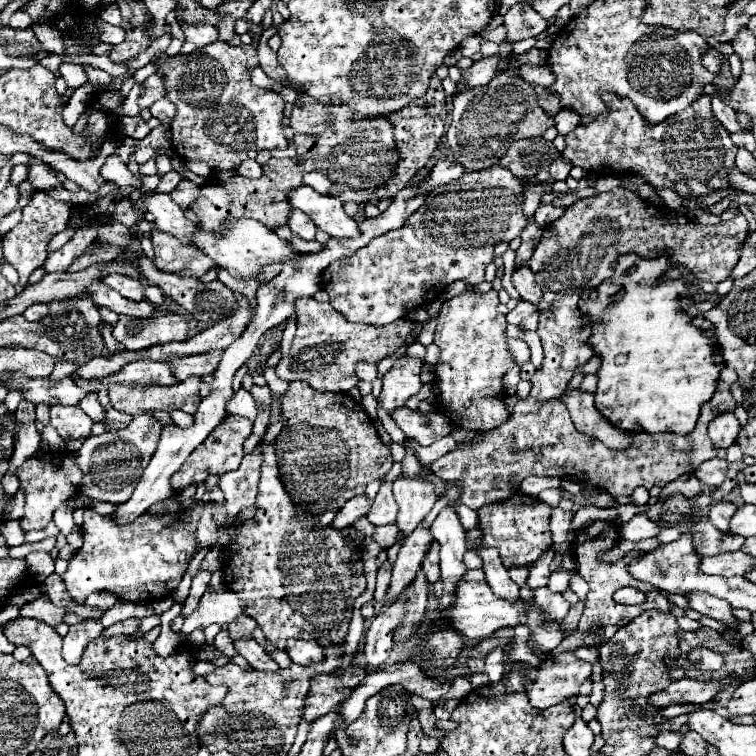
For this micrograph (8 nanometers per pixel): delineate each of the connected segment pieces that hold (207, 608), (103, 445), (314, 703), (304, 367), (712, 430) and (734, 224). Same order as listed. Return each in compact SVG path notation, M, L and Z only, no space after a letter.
M207 590L195 612L185 620L181 634L191 634L197 628L207 628L209 624L229 624L243 612L241 598L237 592L229 590Z
M151 412L135 416L127 428L111 430L101 436L89 436L83 446L75 452L75 460L83 470L83 484L81 492L103 502L121 504L123 500L131 498L147 460L151 460L151 452L155 452L155 444L159 444L163 424L151 416Z
M349 666L349 678L347 678L347 668L333 674L319 674L311 678L311 688L309 694L305 696L305 706L303 706L303 718L307 722L313 722L319 716L331 712L359 686L365 674L367 674L365 668Z
M299 298L295 302L295 312L297 332L289 352L275 366L275 374L287 382L303 380L317 392L351 390L357 384L355 364L359 360L379 364L383 358L393 356L399 346L415 342L419 334L419 324L407 320L395 320L387 326L351 324L349 320L343 320L343 316L339 316L329 302L317 302L313 298Z
M733 412L719 414L711 424L709 424L709 438L715 448L729 448L735 444L739 434L739 420L735 418Z
M625 188L601 192L593 198L585 198L585 200L579 200L577 204L569 206L559 220L555 220L553 224L549 224L543 230L541 242L537 244L537 248L529 260L529 268L533 270L535 280L543 290L543 298L537 304L537 308L539 308L537 334L543 342L543 350L545 350L545 360L543 360L541 368L531 376L533 388L531 388L529 396L535 398L539 404L561 398L567 390L569 380L573 378L571 374L575 372L575 368L583 366L591 358L593 352L591 352L591 346L587 344L589 332L587 332L587 328L583 330L583 318L581 318L577 304L579 304L579 298L583 292L591 292L597 284L601 284L605 278L611 276L611 262L615 262L619 254L635 252L639 256L655 256L655 254L663 252L663 254L669 254L677 264L683 264L685 268L689 268L695 278L717 284L731 276L731 270L739 262L737 250L745 242L747 234L749 234L749 222L745 220L743 214L737 214L735 218L719 222L715 226L703 226L703 224L687 220L687 216L677 216L677 214L669 212L667 208L659 208L649 202L643 202L635 192L629 192Z

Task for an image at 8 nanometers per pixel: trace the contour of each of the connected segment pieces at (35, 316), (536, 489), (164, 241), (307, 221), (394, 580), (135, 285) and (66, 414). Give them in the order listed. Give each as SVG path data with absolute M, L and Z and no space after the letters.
M33 304L33 306L29 306L29 308L23 312L25 320L29 320L29 322L37 322L37 320L41 320L45 314L47 314L47 304Z
M529 476L521 482L519 492L527 494L527 496L537 496L541 490L545 488L559 488L561 480L559 478L539 478L539 476Z
M146 212L144 218L152 223L151 240L154 250L155 266L163 272L171 272L177 276L203 276L217 264L193 248L191 244L179 244L173 236L160 232L154 223L153 215Z
M295 208L291 210L291 216L289 216L289 224L287 226L291 228L291 232L295 236L299 236L303 240L315 240L315 232L317 232L315 224L311 222L311 218L307 218L303 212L299 212Z
M419 524L415 528L415 532L411 532L411 536L405 538L399 556L395 560L393 566L393 576L391 576L391 584L387 590L387 596L399 596L409 584L411 580L417 576L417 570L421 568L421 562L429 550L433 542L433 536L427 534L427 524Z
M109 274L103 278L103 282L133 302L141 302L145 298L145 294L143 294L145 286L141 280L135 280L135 278L123 276L123 274Z
M51 406L51 426L61 434L63 440L77 440L91 434L93 420L81 410L71 406Z

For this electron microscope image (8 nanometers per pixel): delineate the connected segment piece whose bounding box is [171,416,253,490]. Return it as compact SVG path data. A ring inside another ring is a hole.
M227 416L223 420L223 424L219 424L219 428L215 428L211 432L211 436L207 436L207 440L203 444L199 444L193 450L193 454L187 458L187 462L173 474L173 478L171 478L173 490L183 490L191 484L201 484L211 474L225 474L225 472L237 470L243 460L243 442L251 434L251 428L253 428L253 422L249 418Z

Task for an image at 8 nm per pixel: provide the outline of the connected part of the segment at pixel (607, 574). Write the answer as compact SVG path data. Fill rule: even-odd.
M597 520L597 522L593 522L591 526L583 528L583 530L577 534L577 540L575 540L575 544L573 544L573 550L575 550L575 556L577 556L579 574L581 574L583 580L589 584L587 608L585 608L581 620L579 620L579 628L581 628L581 630L589 630L593 624L597 624L597 626L609 626L609 624L617 624L617 622L621 622L621 620L627 620L627 622L629 622L629 620L637 618L641 612L651 610L651 608L661 610L661 612L669 612L671 606L673 606L667 598L663 598L663 596L657 592L657 588L651 588L651 584L645 584L645 582L635 580L635 578L627 572L629 560L639 558L641 552L631 552L627 558L623 558L623 560L617 562L617 564L605 564L605 562L601 560L601 556L603 556L607 550L611 550L611 548L617 544L617 540L619 540L619 536L617 536L615 532L617 532L617 530L615 530L615 524L613 524L613 522ZM625 586L633 586L633 588L637 588L639 592L643 592L643 594L647 596L647 602L645 602L645 604L639 604L639 606L623 606L623 604L615 602L615 600L613 600L613 594L615 594L619 588L625 588Z

